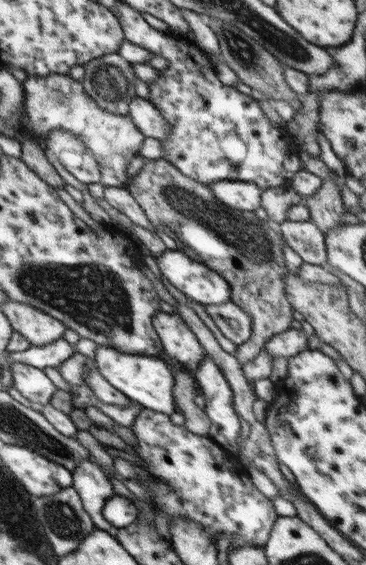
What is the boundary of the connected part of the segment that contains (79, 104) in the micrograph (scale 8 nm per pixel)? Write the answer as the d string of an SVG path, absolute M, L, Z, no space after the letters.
M70 75L30 76L23 82L23 87L26 103L19 132L35 137L44 148L47 145L47 137L53 129L63 129L77 135L83 141L83 145L95 155L100 165L100 183L104 187L126 187L130 182L127 178L127 166L139 153L146 139L129 115L113 115L103 109L89 94L86 94L83 84Z

